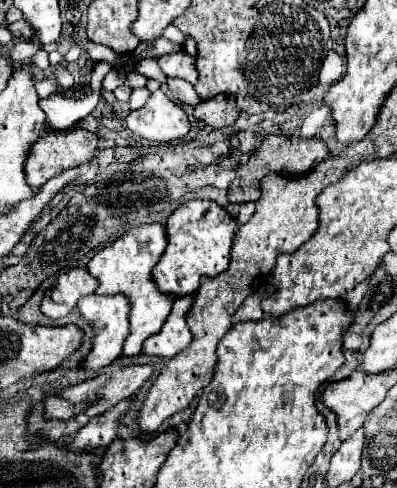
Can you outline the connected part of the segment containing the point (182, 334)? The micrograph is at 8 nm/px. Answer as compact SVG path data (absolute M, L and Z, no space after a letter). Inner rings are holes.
M193 295L173 301L173 309L171 309L165 325L161 327L159 333L151 335L143 343L143 353L171 359L179 351L183 351L185 347L191 345L193 335L191 335L191 331L189 331L189 327L185 323L185 315L187 315L191 303L193 303Z

